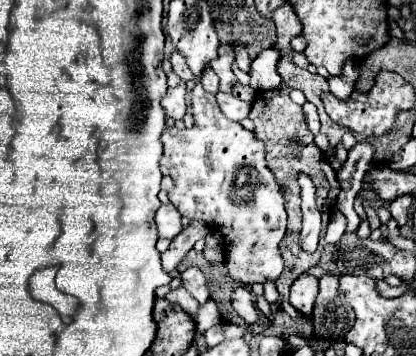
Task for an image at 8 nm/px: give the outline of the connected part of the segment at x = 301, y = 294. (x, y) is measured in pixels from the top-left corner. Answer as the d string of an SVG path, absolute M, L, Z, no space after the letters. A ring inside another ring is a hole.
M299 275L293 285L291 285L291 293L289 293L289 303L301 311L301 315L311 317L311 309L317 297L317 279L311 275Z

